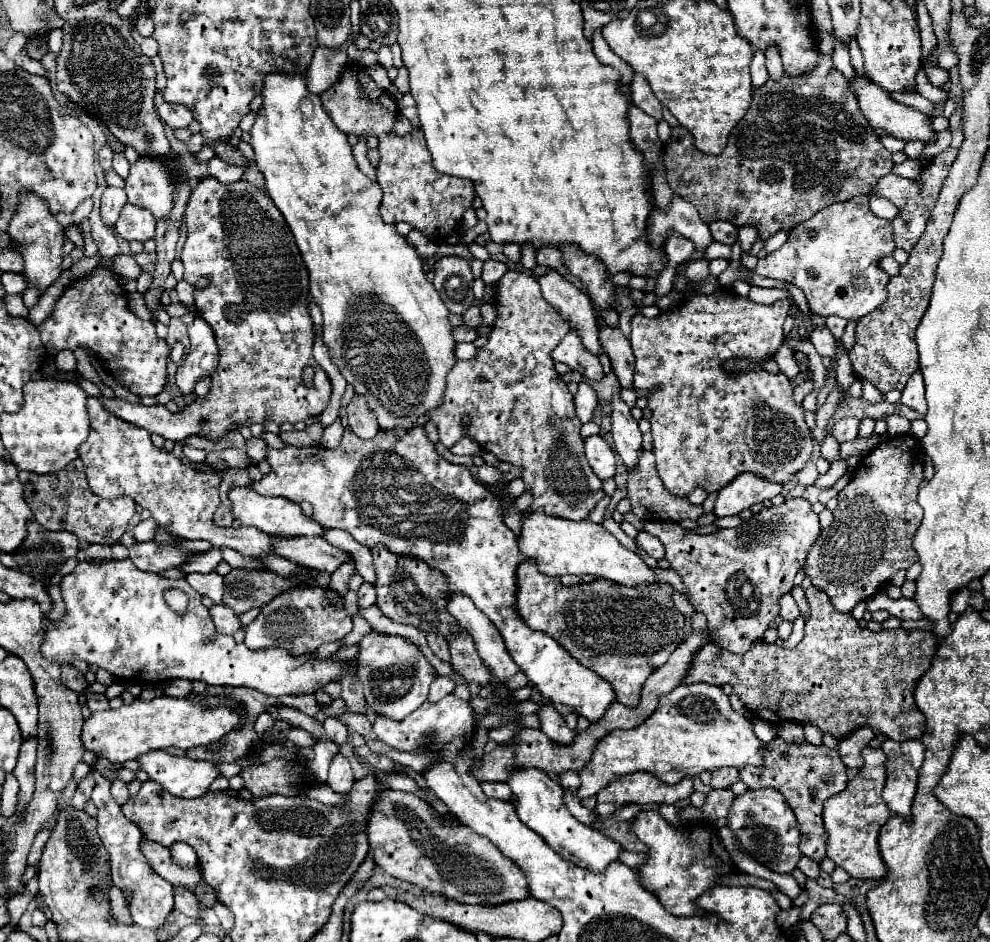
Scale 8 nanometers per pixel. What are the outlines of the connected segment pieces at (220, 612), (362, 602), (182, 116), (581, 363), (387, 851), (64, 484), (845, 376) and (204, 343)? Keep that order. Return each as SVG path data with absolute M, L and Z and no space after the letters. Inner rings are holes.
M213 604L209 608L209 614L211 614L211 620L213 620L217 632L221 632L221 634L235 634L241 628L237 614L231 608L225 608L223 604Z
M363 582L361 588L357 590L357 596L359 596L359 608L367 608L367 606L375 604L375 600L377 600L375 586L369 584L369 582Z
M163 102L157 106L157 112L161 120L165 120L171 128L187 128L193 122L193 112L189 112L189 108L185 108L183 104Z
M569 332L551 352L551 358L555 362L567 364L571 370L579 372L587 380L601 380L603 378L603 368L597 356L591 352L585 352L583 344L577 340L577 332Z
M381 790L377 792L367 820L367 838L371 846L371 854L375 862L391 876L413 882L421 886L425 892L437 892L451 900L463 904L505 904L513 900L523 900L529 896L525 874L519 870L517 864L507 860L493 842L483 836L477 836L467 826L447 826L437 820L437 812L417 798L411 792L397 792L397 790Z
M77 458L73 464L65 466L61 472L53 476L37 476L35 472L19 472L19 480L25 486L25 500L33 510L35 520L45 530L67 530L89 544L113 544L127 530L129 520L135 514L135 502L129 498L105 500L91 492L83 462Z
M835 340L835 348L837 348L835 358L837 358L837 362L839 362L839 364L837 364L837 370L835 370L835 376L837 376L837 382L839 382L841 390L847 392L849 386L857 380L857 376L855 376L855 372L853 372L853 368L851 368L849 356L847 356L841 340Z
M195 316L195 322L189 326L189 338L189 354L183 358L183 364L175 374L177 386L183 394L193 392L193 386L199 378L211 376L215 372L219 356L213 330L209 328L209 324L205 324L205 320L201 320L201 316Z

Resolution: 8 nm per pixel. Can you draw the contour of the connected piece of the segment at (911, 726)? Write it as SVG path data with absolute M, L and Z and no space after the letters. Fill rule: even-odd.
M807 588L809 618L805 636L797 648L777 648L757 640L745 654L725 652L721 646L707 642L697 656L683 684L709 682L715 686L731 684L741 702L763 720L773 724L783 720L813 722L829 732L839 744L845 766L861 768L861 748L875 734L887 734L895 742L915 740L925 732L925 716L913 700L915 682L929 668L937 648L933 632L925 630L879 630L861 628L851 612L837 612L819 588ZM869 726L869 728L857 728ZM849 732L849 736L845 736Z

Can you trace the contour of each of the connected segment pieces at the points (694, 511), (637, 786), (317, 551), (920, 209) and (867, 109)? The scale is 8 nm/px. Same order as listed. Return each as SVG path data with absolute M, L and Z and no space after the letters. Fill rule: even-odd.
M641 450L641 458L637 462L637 468L627 470L629 474L629 482L627 482L627 496L631 500L631 510L635 516L639 516L641 520L659 520L659 522L677 522L683 518L691 518L697 520L703 514L701 506L691 504L687 498L681 500L681 496L673 496L663 484L661 478L657 474L655 468L655 460L653 460L653 452Z
M633 772L629 776L617 776L613 784L607 784L605 790L597 794L595 812L601 816L611 814L615 808L627 802L635 804L673 804L687 798L693 792L693 778L685 776L677 784L669 786L657 780L649 772Z
M295 536L293 540L273 540L273 548L277 548L275 552L277 556L329 574L337 570L349 556L341 548L327 544L323 538L317 536Z
M947 148L943 150L941 154L937 154L923 170L921 170L921 176L919 180L907 180L907 178L895 178L895 174L887 174L879 180L879 184L873 188L875 194L881 194L885 196L889 202L893 202L897 208L899 208L899 214L897 214L897 220L893 220L893 234L895 234L895 244L897 248L903 248L903 250L911 250L915 246L915 242L919 240L919 236L923 234L925 230L925 224L931 216L931 210L937 202L937 196L939 196L939 188L945 180L945 176L949 174L949 168L951 168L951 162L955 160L957 156L957 148Z
M855 72L855 76L849 80L849 92L855 94L857 98L857 104L861 108L861 114L869 120L869 124L873 126L873 130L879 134L879 136L895 136L895 138L901 138L901 140L923 140L923 142L929 142L935 138L935 132L931 128L931 118L911 106L905 106L905 104L899 104L891 98L889 92L885 92L879 84L875 84L867 74L861 74L861 72Z

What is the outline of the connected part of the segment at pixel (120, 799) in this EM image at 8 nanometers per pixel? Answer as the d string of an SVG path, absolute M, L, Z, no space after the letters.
M113 780L113 786L111 786L111 796L113 800L117 800L117 804L125 804L129 800L129 792L127 792L127 784L123 780Z

